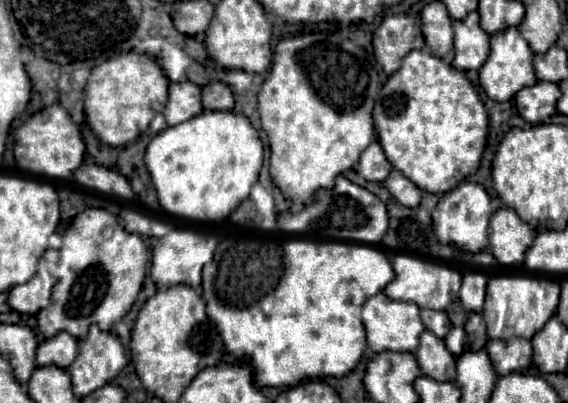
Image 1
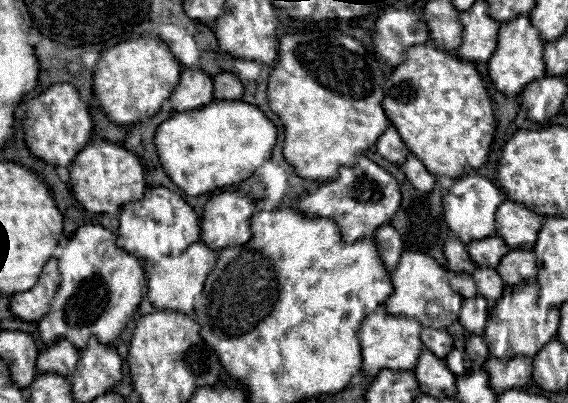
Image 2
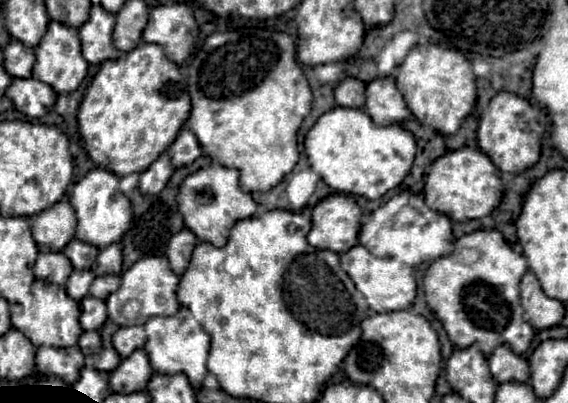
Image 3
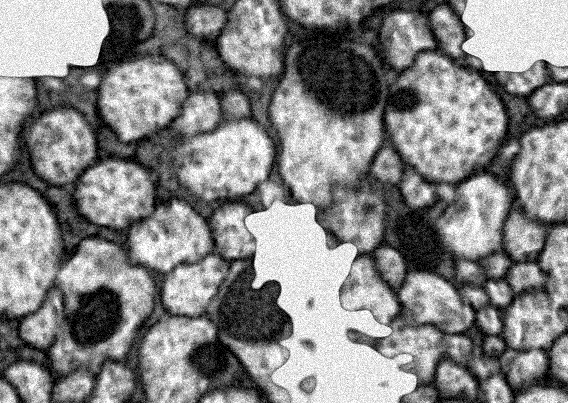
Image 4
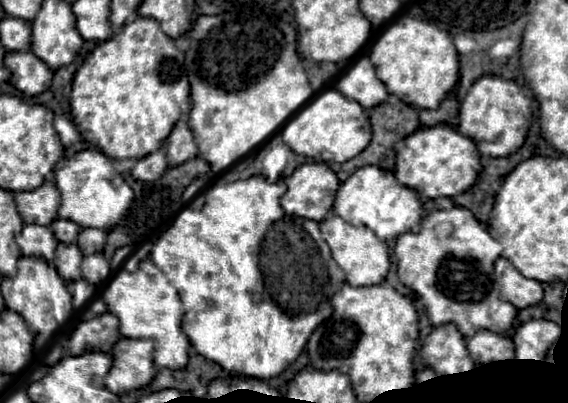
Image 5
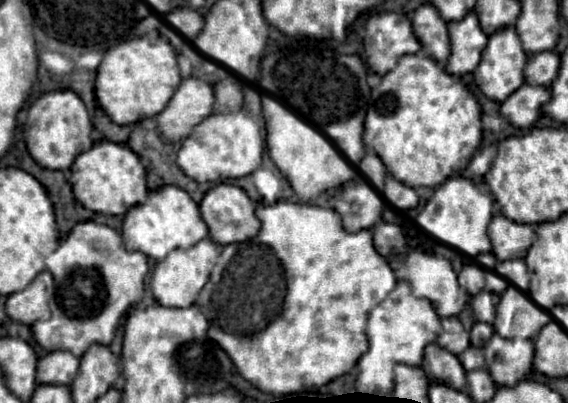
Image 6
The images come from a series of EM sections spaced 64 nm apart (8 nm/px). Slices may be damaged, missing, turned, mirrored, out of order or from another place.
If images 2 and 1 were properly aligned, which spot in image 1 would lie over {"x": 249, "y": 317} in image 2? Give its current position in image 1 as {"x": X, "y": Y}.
{"x": 255, "y": 291}

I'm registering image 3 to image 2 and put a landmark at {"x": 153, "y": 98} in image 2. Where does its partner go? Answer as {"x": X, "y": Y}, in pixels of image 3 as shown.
{"x": 421, "y": 104}

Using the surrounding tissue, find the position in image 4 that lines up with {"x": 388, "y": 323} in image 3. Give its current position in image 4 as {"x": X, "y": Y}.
{"x": 190, "y": 326}

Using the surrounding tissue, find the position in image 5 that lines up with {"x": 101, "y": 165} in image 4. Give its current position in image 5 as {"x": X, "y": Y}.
{"x": 454, "y": 134}

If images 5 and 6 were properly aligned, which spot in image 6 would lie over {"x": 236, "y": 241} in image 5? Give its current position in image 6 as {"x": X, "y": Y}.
{"x": 310, "y": 264}

